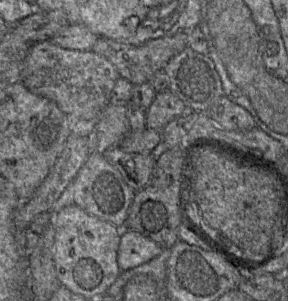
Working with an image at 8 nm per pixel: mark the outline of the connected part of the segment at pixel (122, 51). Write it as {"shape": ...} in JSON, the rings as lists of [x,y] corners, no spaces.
{"shape":[[[179,31],[171,36],[151,39],[141,45],[131,45],[113,39],[99,37],[92,47],[92,51],[106,57],[122,77],[132,85],[139,85],[152,78],[155,72],[163,70],[167,62],[188,46],[187,31]]]}

